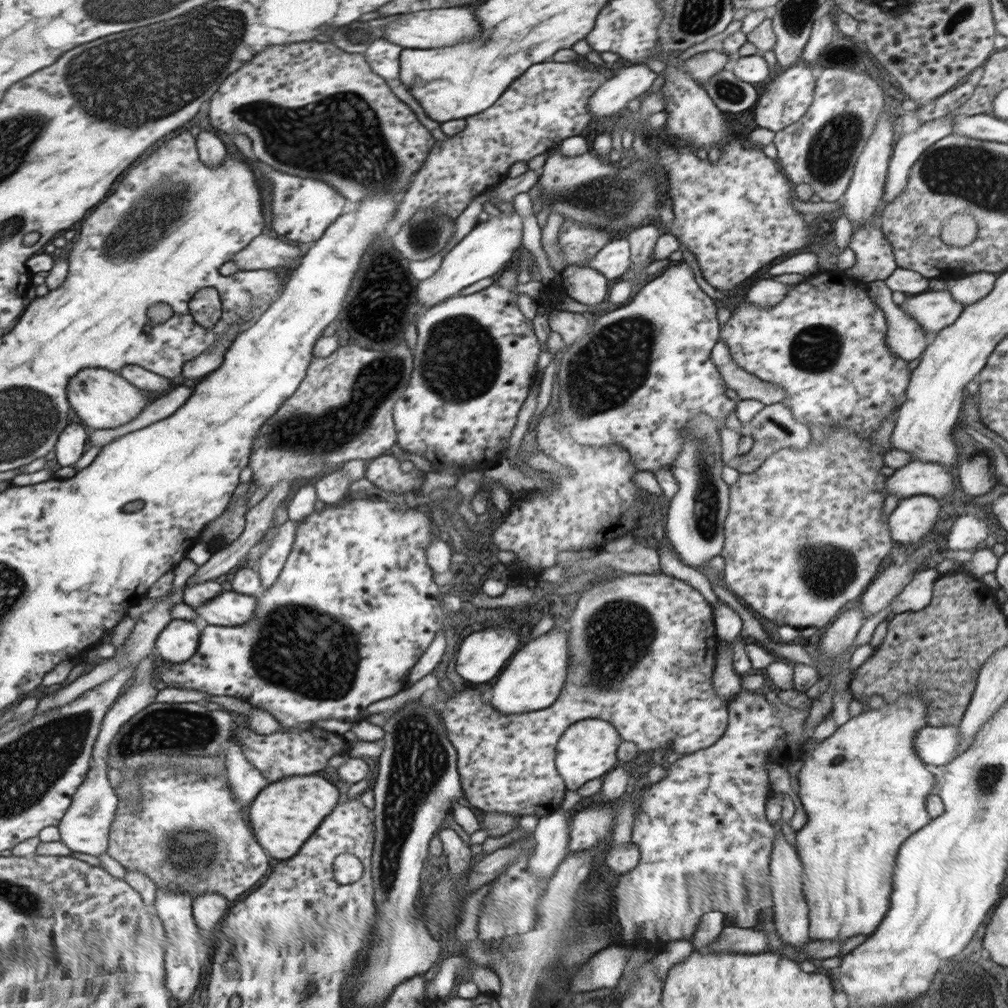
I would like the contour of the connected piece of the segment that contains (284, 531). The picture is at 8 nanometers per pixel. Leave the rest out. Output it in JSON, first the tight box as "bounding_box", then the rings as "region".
{"bounding_box":[258,519,298,590],"region":[[[288,519],[282,525],[278,525],[276,536],[259,558],[258,570],[263,590],[269,589],[281,573],[294,542],[297,524],[298,521]]]}

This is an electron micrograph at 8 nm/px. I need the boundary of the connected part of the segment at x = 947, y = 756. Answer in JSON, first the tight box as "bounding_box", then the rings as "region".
{"bounding_box":[914,725,965,766],"region":[[[926,725],[916,733],[914,746],[926,765],[942,766],[954,760],[965,744],[959,742],[958,726]]]}

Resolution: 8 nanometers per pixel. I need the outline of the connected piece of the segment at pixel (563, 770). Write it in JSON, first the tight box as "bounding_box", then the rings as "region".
{"bounding_box":[556,720,620,790],"region":[[[579,720],[574,723],[561,736],[562,740],[557,742],[556,768],[564,778],[567,790],[579,790],[589,780],[603,778],[608,770],[616,767],[616,750],[620,746],[620,735],[616,728],[606,720]]]}

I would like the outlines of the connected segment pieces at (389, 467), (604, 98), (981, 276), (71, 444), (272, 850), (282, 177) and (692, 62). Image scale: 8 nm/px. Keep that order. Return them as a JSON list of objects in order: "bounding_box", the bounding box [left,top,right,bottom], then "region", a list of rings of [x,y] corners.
[{"bounding_box":[365,455,425,494],"region":[[[381,455],[368,462],[365,477],[387,492],[402,494],[403,492],[415,491],[424,484],[425,473],[414,467],[409,472],[400,468],[400,461],[394,456]]]},{"bounding_box":[587,63,658,118],"region":[[[645,63],[620,70],[590,97],[587,109],[591,118],[617,118],[627,111],[628,102],[643,95],[654,84],[656,78],[658,73],[652,71]]]},{"bounding_box":[947,273,998,307],"region":[[[966,273],[963,277],[949,279],[947,289],[951,292],[952,298],[956,302],[966,307],[988,296],[994,288],[997,278],[998,273]]]},{"bounding_box":[56,423,89,467],"region":[[[72,423],[58,437],[56,460],[60,466],[74,467],[84,454],[86,440],[89,440],[89,429],[85,425]]]},{"bounding_box":[246,776,338,860],"region":[[[290,776],[263,788],[249,805],[250,812],[246,814],[250,814],[249,822],[254,820],[254,832],[258,832],[262,848],[272,858],[288,860],[314,834],[318,824],[334,810],[338,798],[338,788],[322,776]]]},{"bounding_box":[264,170,347,246],"region":[[[268,170],[264,178],[270,182],[272,188],[272,230],[273,234],[286,236],[288,240],[302,242],[301,246],[308,246],[308,242],[318,240],[324,231],[342,214],[342,208],[347,201],[333,186],[326,182],[318,182],[314,178],[298,178],[286,172]]]},{"bounding_box":[685,47,730,88],"region":[[[717,47],[710,51],[697,53],[688,58],[685,60],[685,67],[694,77],[694,80],[697,80],[706,88],[710,77],[724,69],[728,60],[730,60],[730,54],[726,54]]]}]

